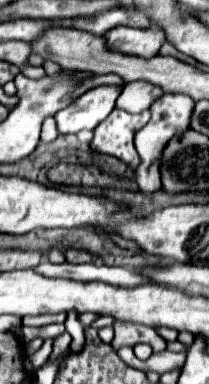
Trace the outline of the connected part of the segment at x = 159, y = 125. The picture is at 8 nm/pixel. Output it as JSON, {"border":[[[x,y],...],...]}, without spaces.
{"border":[[[163,94],[159,96],[159,100],[155,100],[155,104],[151,104],[151,120],[145,128],[141,128],[135,134],[135,148],[141,156],[141,164],[137,170],[137,184],[141,188],[141,192],[145,196],[153,196],[155,192],[161,190],[161,180],[159,180],[159,158],[161,158],[161,150],[165,148],[165,144],[171,140],[171,136],[175,132],[187,130],[189,128],[189,118],[191,118],[191,110],[193,110],[193,100],[189,96],[183,94]]]}

